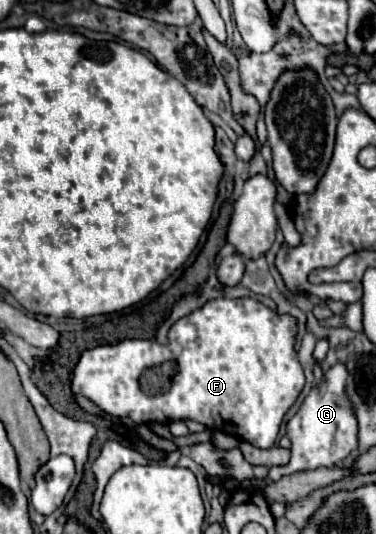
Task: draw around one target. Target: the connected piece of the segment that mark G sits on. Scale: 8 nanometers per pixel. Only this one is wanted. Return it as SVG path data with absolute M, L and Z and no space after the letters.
M336 364L328 374L324 374L322 382L312 388L302 408L286 424L286 436L292 442L292 458L286 466L272 466L270 480L278 480L286 474L294 474L300 470L334 466L356 448L356 418L350 412L350 404L344 394L344 384L346 368L342 364Z

